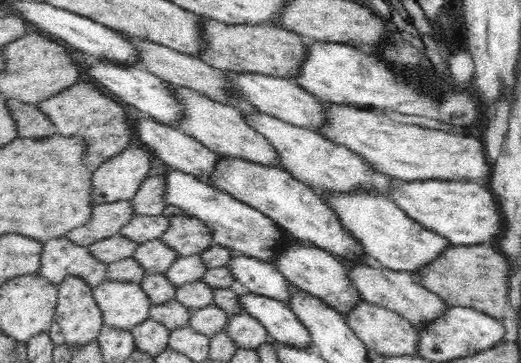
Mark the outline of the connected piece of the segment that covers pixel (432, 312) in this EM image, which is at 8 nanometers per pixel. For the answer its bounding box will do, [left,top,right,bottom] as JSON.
[346,261,449,330]

